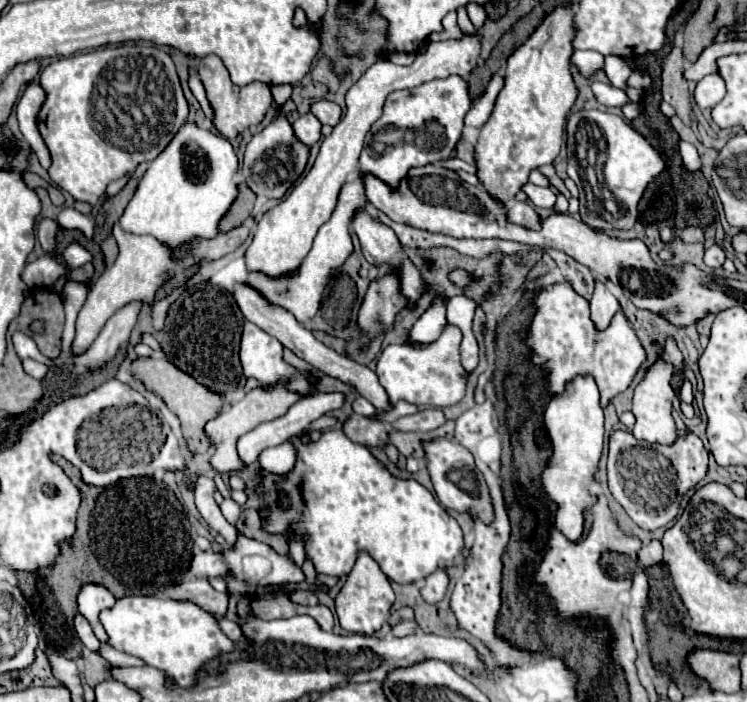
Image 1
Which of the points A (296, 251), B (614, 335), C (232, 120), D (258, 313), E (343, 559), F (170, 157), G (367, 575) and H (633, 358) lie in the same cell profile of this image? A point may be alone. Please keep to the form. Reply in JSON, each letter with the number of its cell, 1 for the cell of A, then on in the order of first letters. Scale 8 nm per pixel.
{"A":1,"B":2,"C":3,"D":4,"E":5,"F":6,"G":7,"H":2}

